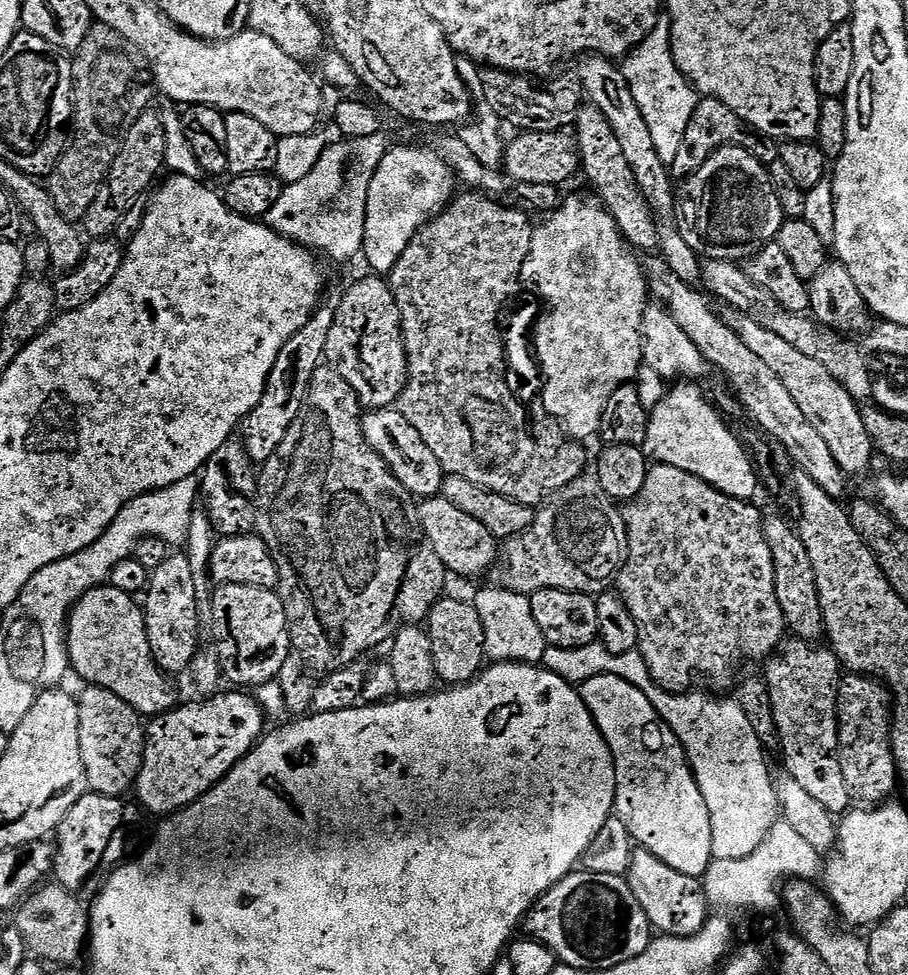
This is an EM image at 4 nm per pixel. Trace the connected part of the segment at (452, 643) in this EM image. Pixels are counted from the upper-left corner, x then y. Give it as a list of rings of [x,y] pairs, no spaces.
[[[442,598],[430,610],[426,631],[430,638],[430,650],[434,658],[437,681],[448,686],[466,684],[480,675],[486,664],[482,620],[478,618],[475,603]]]

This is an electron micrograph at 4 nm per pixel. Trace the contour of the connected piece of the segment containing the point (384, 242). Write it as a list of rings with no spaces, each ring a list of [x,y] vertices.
[[[412,144],[389,147],[382,162],[378,162],[378,170],[374,170],[374,178],[370,178],[366,198],[366,238],[362,256],[368,259],[372,267],[369,269],[376,274],[391,273],[414,234],[452,203],[455,188],[458,188],[458,177],[439,151],[415,148]]]

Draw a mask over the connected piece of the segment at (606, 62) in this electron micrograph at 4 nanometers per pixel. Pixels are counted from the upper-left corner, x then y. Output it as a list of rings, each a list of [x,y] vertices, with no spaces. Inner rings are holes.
[[[599,54],[585,55],[580,62],[576,68],[577,74],[580,75],[579,83],[590,103],[598,110],[602,110],[602,114],[606,114],[606,122],[610,122],[618,142],[622,145],[626,162],[630,165],[630,170],[634,170],[634,178],[638,181],[646,202],[657,217],[664,218],[671,212],[673,215],[678,208],[678,195],[676,196],[675,190],[672,189],[674,177],[669,165],[664,164],[662,158],[658,158],[654,138],[646,127],[646,118],[642,118],[642,110],[638,110],[638,102],[634,102],[634,94],[630,94],[630,86],[624,77],[623,67],[609,57]]]

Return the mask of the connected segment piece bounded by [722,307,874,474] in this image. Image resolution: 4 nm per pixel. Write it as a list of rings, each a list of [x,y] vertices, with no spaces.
[[[725,307],[722,315],[726,326],[730,326],[730,330],[734,330],[734,334],[738,334],[742,342],[746,342],[746,347],[752,353],[758,354],[758,358],[762,358],[762,362],[766,362],[770,370],[774,370],[774,374],[778,374],[782,386],[786,386],[794,402],[798,402],[802,414],[806,414],[806,422],[810,422],[810,426],[818,430],[826,446],[830,446],[830,454],[834,454],[834,462],[838,462],[840,469],[846,474],[866,471],[872,464],[874,449],[872,439],[866,434],[861,405],[832,377],[826,366],[794,350],[790,342],[785,342],[784,339],[778,338],[778,334],[766,330],[766,326],[759,324],[747,312]]]

